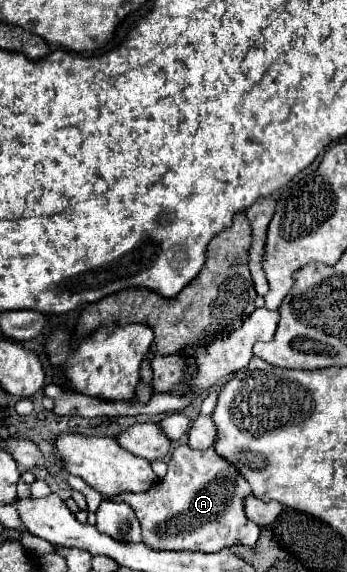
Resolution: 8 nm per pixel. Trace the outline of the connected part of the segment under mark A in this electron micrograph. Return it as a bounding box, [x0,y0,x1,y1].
[108,445,259,553]

